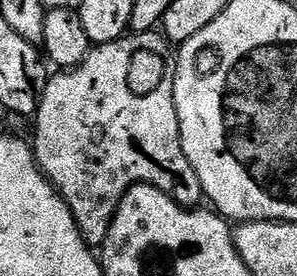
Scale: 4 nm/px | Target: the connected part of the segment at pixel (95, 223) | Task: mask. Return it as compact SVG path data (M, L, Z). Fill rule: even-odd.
M157 30L145 31L142 35L127 33L121 39L111 43L99 43L91 46L90 52L84 57L84 61L80 61L78 67L59 70L54 73L58 75L51 74L47 78L46 88L38 106L38 113L32 119L32 123L34 123L34 139L32 138L34 159L47 181L55 187L59 197L68 205L68 209L72 213L84 241L92 249L101 248L102 244L106 242L110 223L114 219L114 214L124 197L124 193L129 187L135 187L138 183L147 183L156 189L167 192L181 207L187 209L197 208L201 204L198 202L203 202L204 196L200 185L200 177L196 177L196 169L192 169L188 157L184 157L182 138L180 137L180 121L178 120L176 101L174 100L174 69L176 63L172 58L172 51L169 51L169 49L171 50L167 40Z

